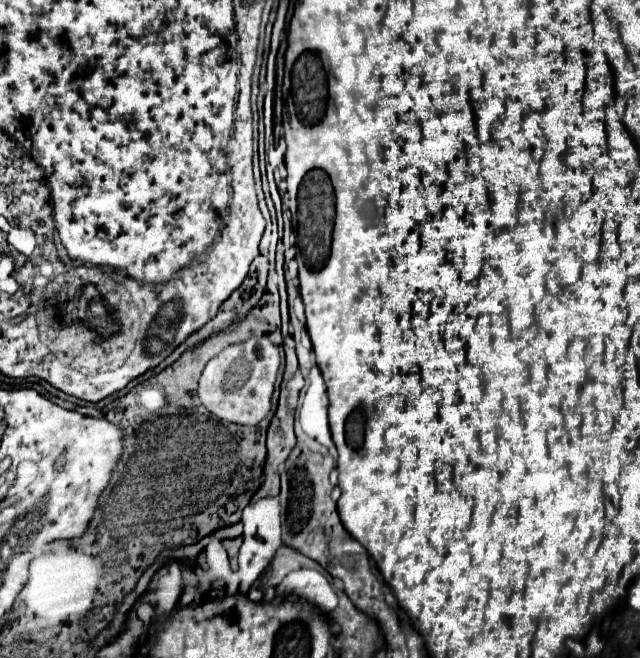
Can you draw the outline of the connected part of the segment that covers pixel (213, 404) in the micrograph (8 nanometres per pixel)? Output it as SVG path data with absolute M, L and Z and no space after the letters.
M252 336L242 344L224 348L206 364L198 384L198 398L202 406L220 420L256 426L270 412L278 366L278 348L266 336Z

